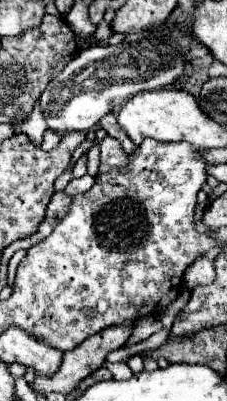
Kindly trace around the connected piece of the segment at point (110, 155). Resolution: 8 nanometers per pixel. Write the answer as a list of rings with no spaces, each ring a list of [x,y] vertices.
[[[107,136],[105,140],[101,140],[101,168],[99,172],[109,172],[113,168],[121,168],[125,166],[125,162],[131,160],[133,154],[127,154],[123,148],[121,148],[121,142],[117,138],[111,138]]]

